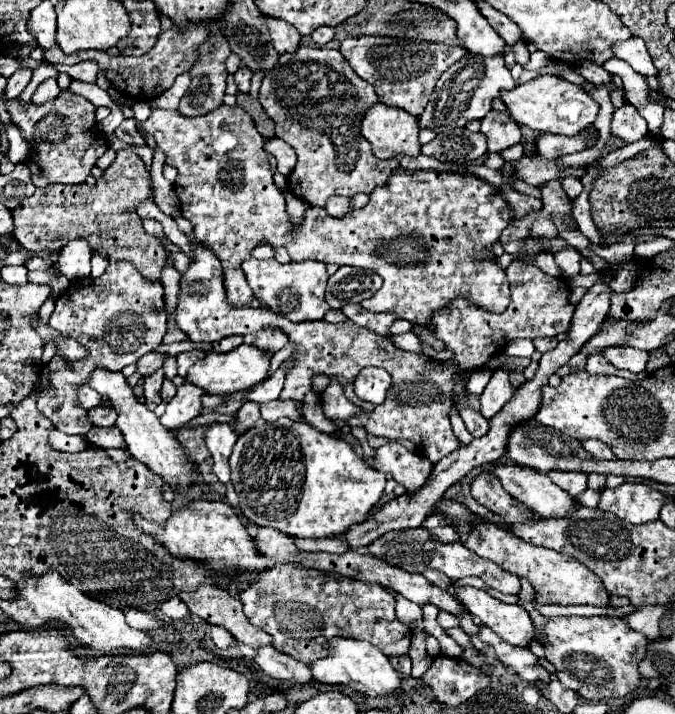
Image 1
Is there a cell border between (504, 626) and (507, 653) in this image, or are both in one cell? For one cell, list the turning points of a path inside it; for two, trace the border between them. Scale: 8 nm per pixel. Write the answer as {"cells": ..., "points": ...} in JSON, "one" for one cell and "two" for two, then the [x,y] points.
{"cells":"two","points":[[479,624],[488,626],[495,634],[498,634],[509,644],[528,647]]}

